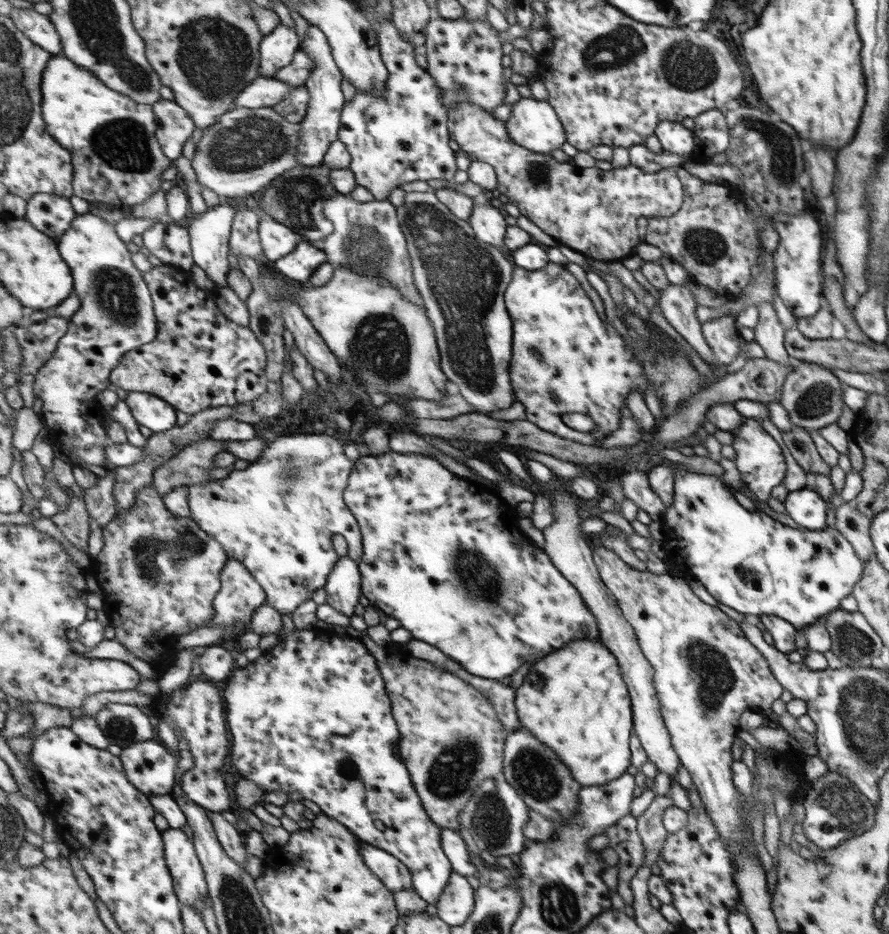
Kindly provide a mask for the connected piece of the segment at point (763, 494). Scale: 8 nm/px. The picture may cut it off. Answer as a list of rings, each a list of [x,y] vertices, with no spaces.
[[[744,419],[741,426],[732,434],[731,446],[735,452],[736,469],[740,472],[740,481],[760,501],[766,501],[771,489],[782,482],[786,473],[786,464],[775,440],[767,434],[755,419]]]

